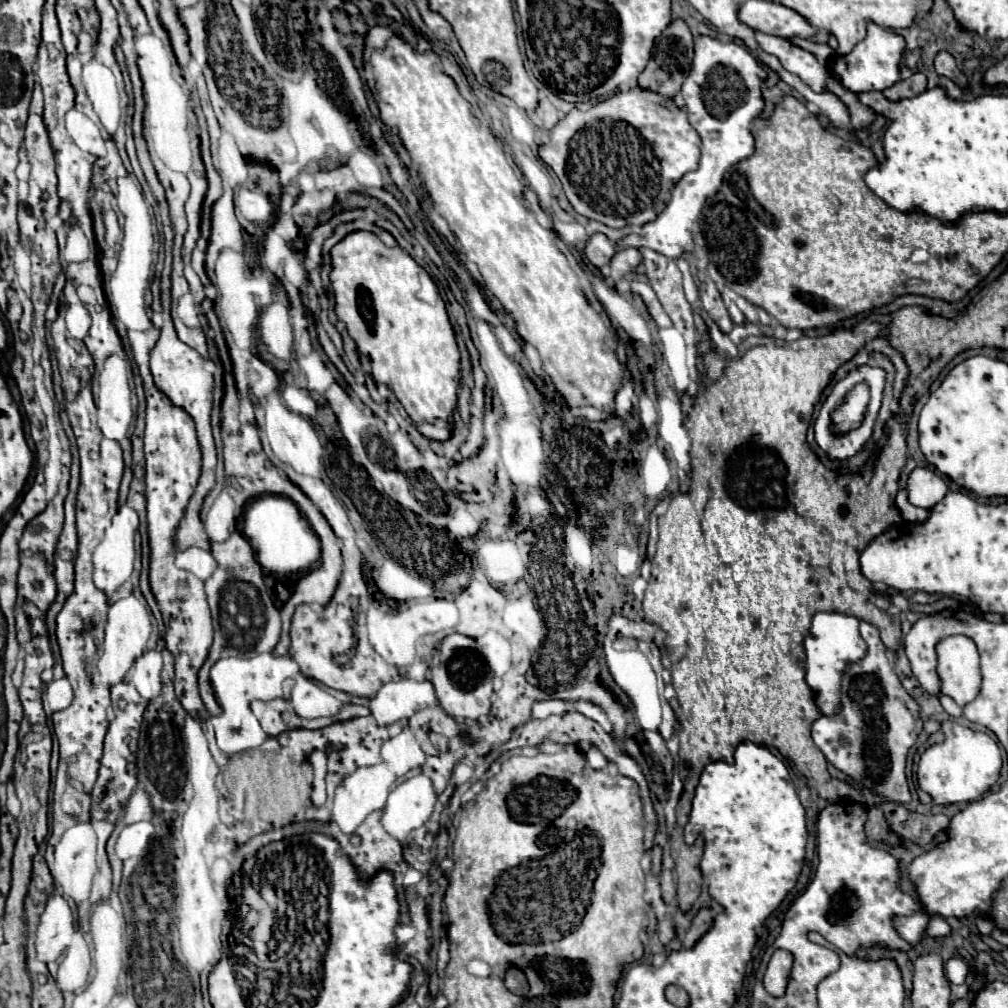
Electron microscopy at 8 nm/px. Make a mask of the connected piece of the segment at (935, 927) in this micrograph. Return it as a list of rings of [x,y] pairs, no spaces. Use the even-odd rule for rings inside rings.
[[[931,915],[929,917],[929,925],[923,931],[923,939],[939,939],[939,937],[949,937],[951,935],[951,925],[939,917],[939,915]]]

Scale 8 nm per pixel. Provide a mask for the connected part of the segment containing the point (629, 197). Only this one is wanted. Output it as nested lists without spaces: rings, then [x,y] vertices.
[[[639,89],[621,91],[615,97],[597,103],[589,111],[573,109],[551,129],[551,141],[539,147],[539,155],[545,165],[549,165],[557,173],[569,203],[579,215],[617,229],[627,225],[641,227],[653,221],[667,207],[675,183],[685,173],[699,167],[701,139],[687,121],[687,113],[675,107],[671,99],[665,99],[647,89]]]

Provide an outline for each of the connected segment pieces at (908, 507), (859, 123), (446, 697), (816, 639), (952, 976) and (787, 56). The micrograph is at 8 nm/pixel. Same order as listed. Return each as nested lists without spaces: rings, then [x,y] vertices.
[[[899,489],[899,491],[897,491],[897,509],[899,509],[899,513],[901,513],[901,517],[903,517],[905,521],[913,521],[913,523],[921,523],[921,521],[925,521],[927,515],[929,515],[927,509],[919,509],[919,507],[915,507],[915,505],[911,505],[911,503],[907,501],[905,489]]]
[[[829,77],[827,79],[827,89],[833,91],[835,95],[839,95],[841,101],[845,101],[849,105],[849,111],[851,111],[851,127],[853,129],[857,129],[857,131],[859,129],[865,129],[865,127],[869,127],[875,121],[877,113],[871,111],[869,107],[861,105],[851,91],[847,91],[843,85],[839,85],[839,81],[835,77]]]
[[[447,635],[441,641],[441,647],[433,653],[433,665],[431,665],[431,683],[435,685],[437,699],[441,707],[455,719],[477,719],[481,715],[489,713],[491,707],[491,693],[493,693],[493,681],[487,667],[485,657],[477,651],[475,639],[467,635]]]
[[[819,611],[813,617],[809,635],[805,637],[805,679],[815,693],[815,705],[823,715],[835,715],[839,711],[839,683],[851,663],[857,663],[867,655],[867,643],[859,635],[859,619],[843,613]]]
[[[951,957],[947,963],[945,963],[945,973],[947,973],[947,979],[953,981],[953,983],[963,983],[967,973],[969,973],[969,967],[965,961],[959,961],[957,957]]]
[[[755,31],[755,37],[763,51],[775,55],[787,71],[801,77],[801,81],[807,83],[813,91],[825,89],[827,69],[809,51],[793,45],[789,39],[783,39],[783,37],[775,37],[759,31]]]

